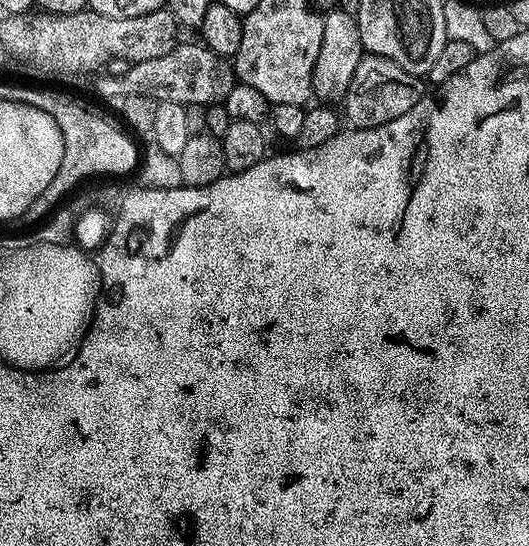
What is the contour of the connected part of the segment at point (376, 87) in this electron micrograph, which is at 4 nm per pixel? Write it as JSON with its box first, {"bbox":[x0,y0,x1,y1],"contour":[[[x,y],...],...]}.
{"bbox":[343,56,427,129],"contour":[[[362,56],[355,67],[355,75],[351,79],[351,87],[347,87],[343,108],[348,123],[355,129],[374,129],[383,123],[391,123],[391,119],[399,119],[399,115],[407,115],[419,99],[426,96],[427,89],[421,86],[422,78],[415,73],[403,71],[399,63],[391,63],[386,57]]]}

